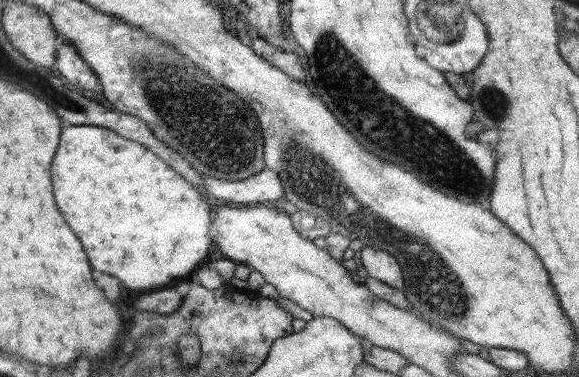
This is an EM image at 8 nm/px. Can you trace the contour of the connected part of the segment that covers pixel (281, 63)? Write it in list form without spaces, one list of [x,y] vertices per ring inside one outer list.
[[[253,36],[251,51],[257,56],[262,56],[267,60],[267,63],[279,68],[285,75],[291,76],[291,79],[297,78],[299,82],[305,81],[305,72],[299,66],[299,58],[291,50],[277,50],[270,43],[265,42],[263,38]]]

